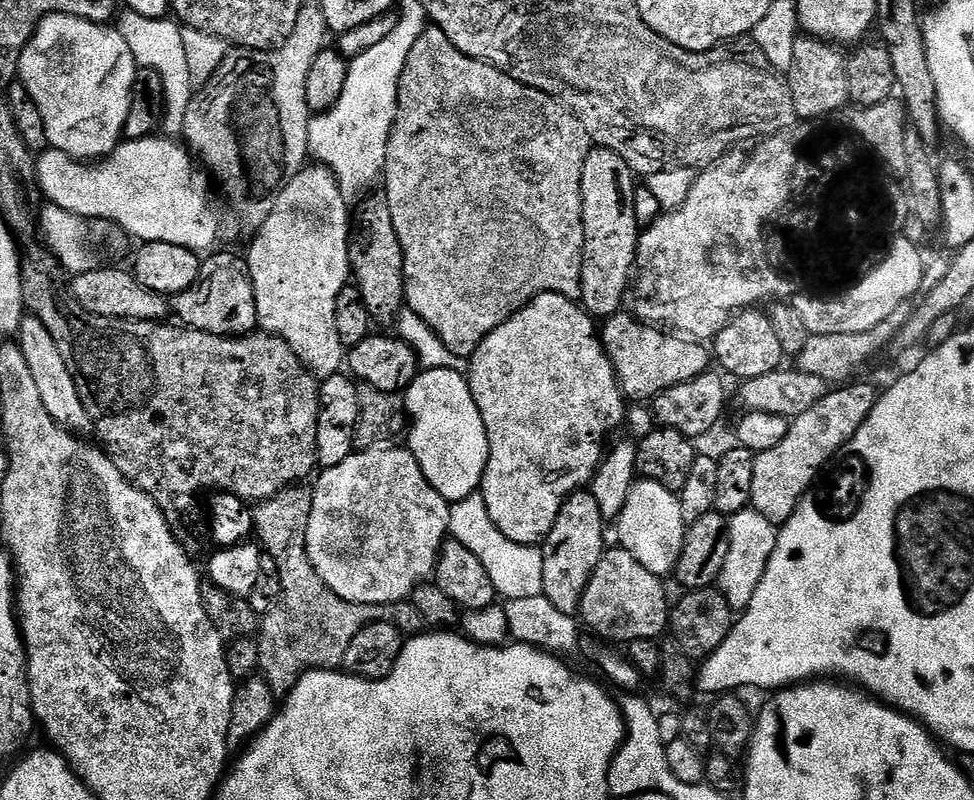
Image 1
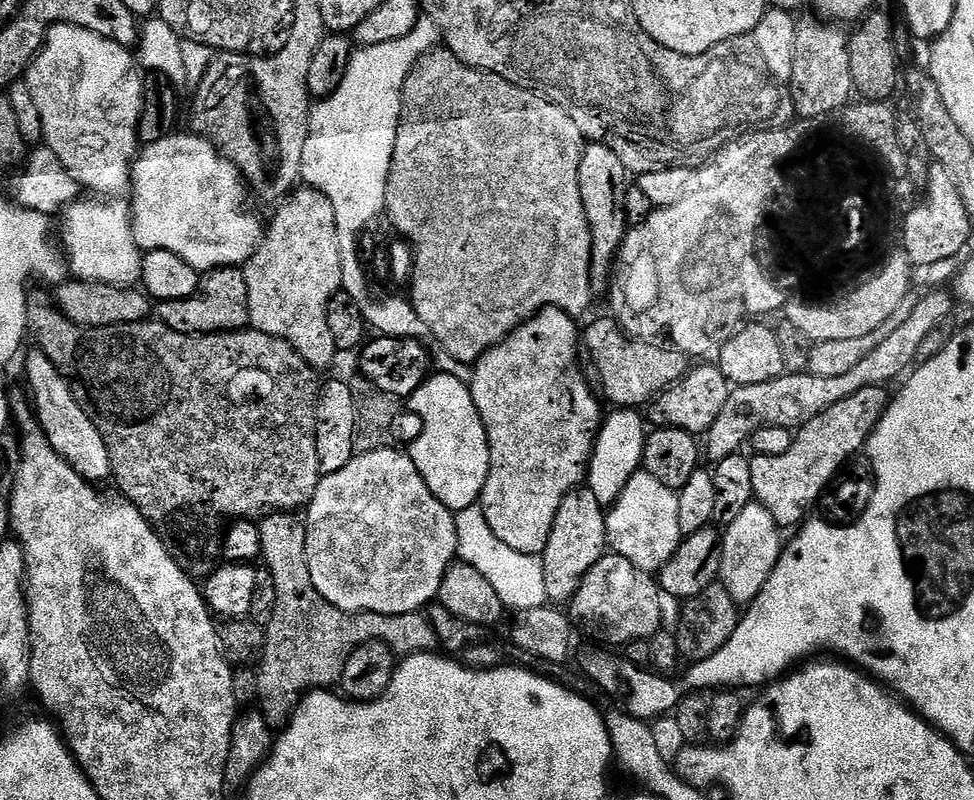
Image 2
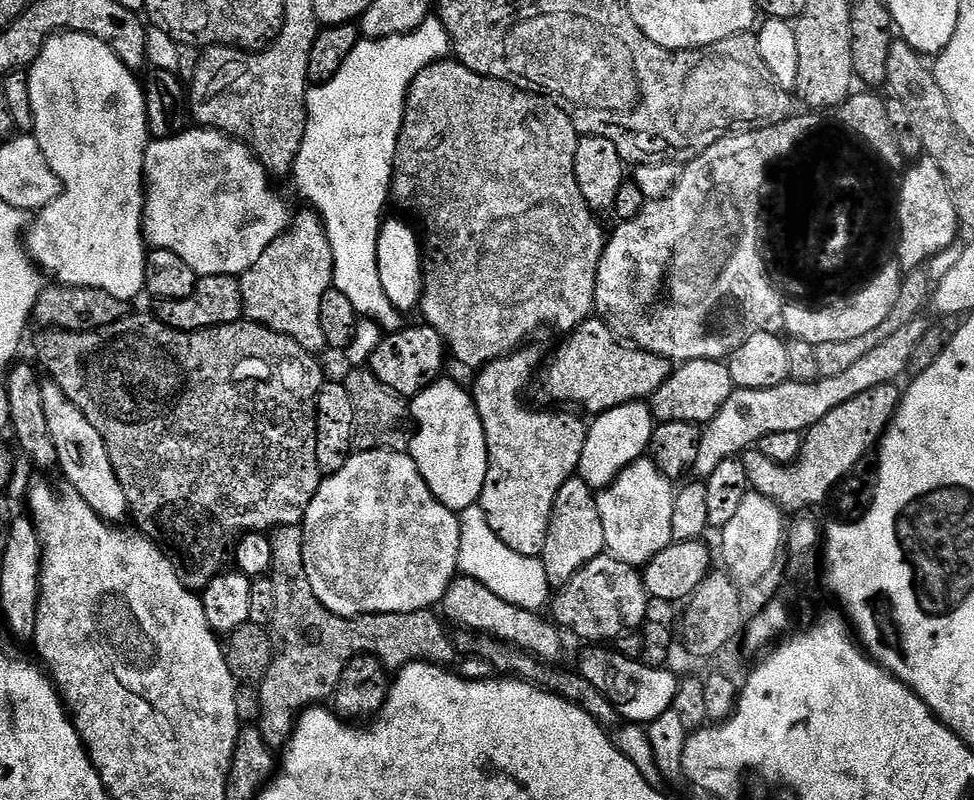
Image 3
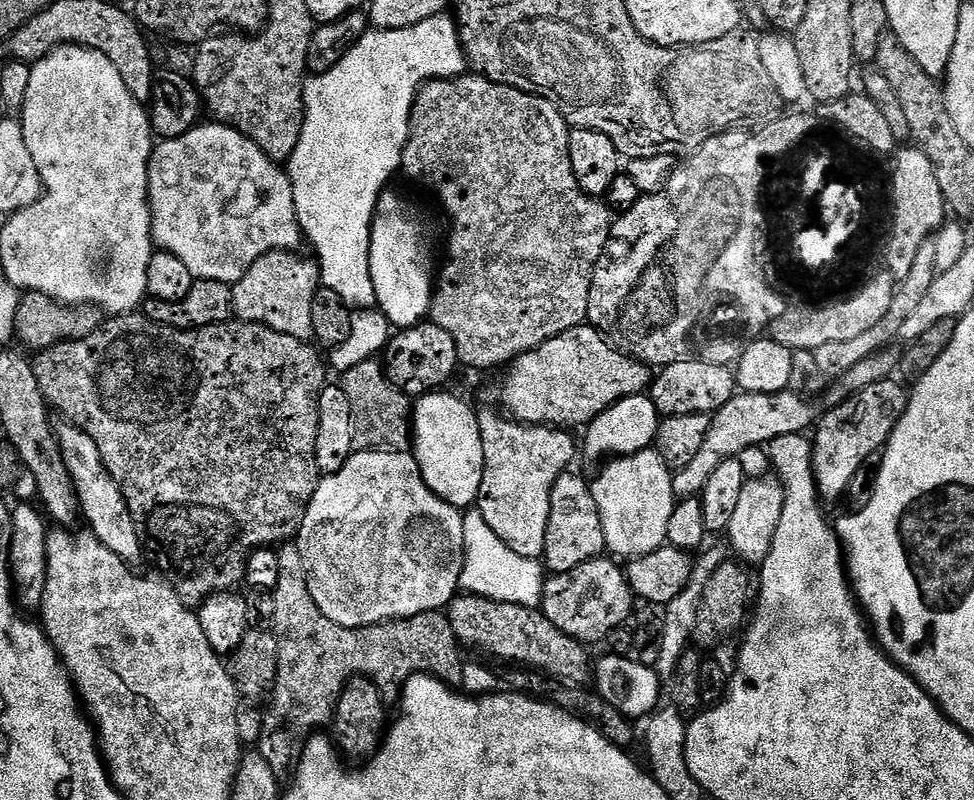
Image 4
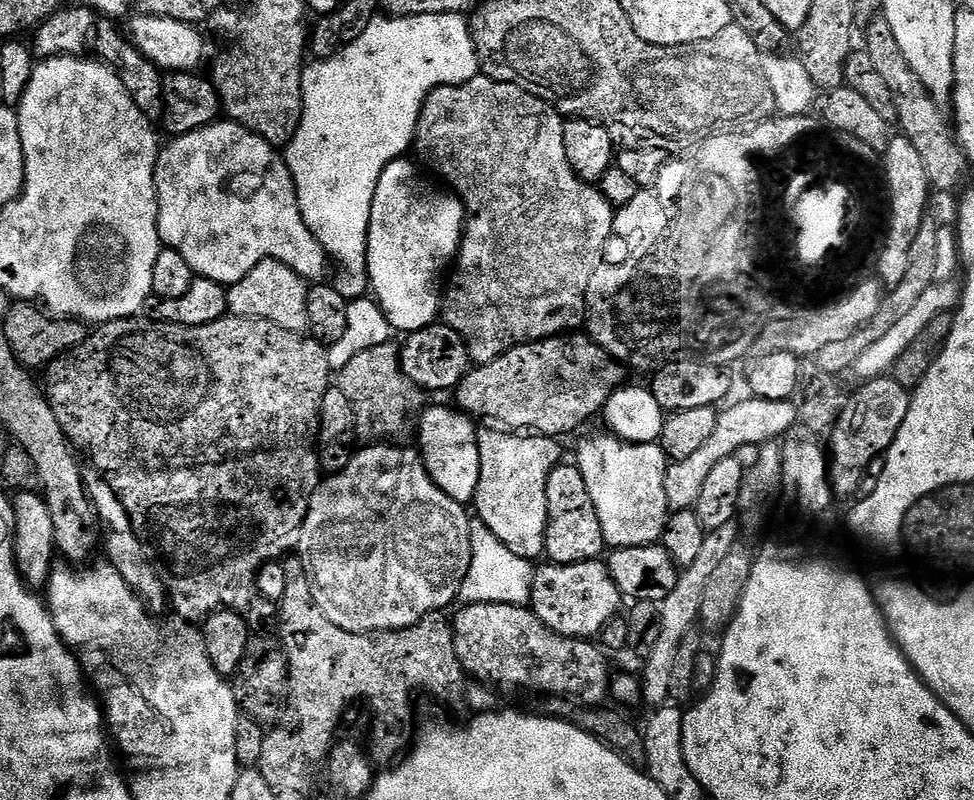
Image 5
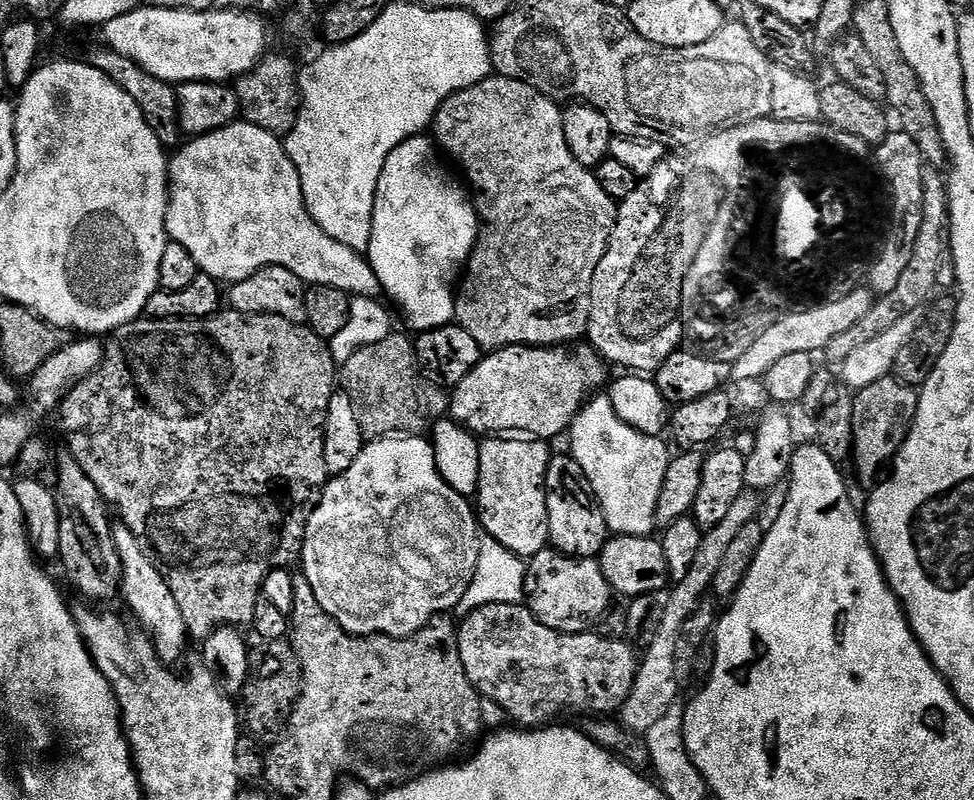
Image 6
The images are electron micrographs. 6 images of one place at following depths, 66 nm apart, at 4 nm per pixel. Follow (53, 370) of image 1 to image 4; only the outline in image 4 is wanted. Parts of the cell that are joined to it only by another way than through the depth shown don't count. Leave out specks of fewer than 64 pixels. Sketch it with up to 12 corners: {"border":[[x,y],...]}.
{"border":[[56,428],[87,527],[129,566],[142,541],[94,438]]}

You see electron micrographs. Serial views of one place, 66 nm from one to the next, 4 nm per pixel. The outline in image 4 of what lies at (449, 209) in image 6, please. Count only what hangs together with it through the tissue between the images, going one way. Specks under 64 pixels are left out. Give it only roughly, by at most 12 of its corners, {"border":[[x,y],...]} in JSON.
{"border":[[378,198],[375,307],[399,330],[429,315],[432,248],[404,200]]}

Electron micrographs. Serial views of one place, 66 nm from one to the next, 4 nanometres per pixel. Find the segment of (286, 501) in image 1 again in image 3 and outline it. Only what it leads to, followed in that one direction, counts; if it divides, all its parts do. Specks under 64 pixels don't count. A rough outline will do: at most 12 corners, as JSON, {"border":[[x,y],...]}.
{"border":[[303,527],[273,528],[278,610],[258,727],[287,745],[355,656],[457,659],[435,611],[351,618],[318,602]]}

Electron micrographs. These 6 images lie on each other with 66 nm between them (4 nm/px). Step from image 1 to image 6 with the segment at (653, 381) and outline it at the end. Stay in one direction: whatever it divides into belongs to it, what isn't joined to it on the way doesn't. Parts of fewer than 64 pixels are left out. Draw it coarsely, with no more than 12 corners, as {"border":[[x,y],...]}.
{"border":[[497,348],[451,389],[473,434],[552,442],[605,387],[600,353]]}

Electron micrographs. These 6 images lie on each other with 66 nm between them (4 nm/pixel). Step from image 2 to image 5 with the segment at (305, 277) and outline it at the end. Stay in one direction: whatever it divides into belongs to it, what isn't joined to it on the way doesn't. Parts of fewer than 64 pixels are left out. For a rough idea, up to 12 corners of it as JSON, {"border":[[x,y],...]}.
{"border":[[264,260],[228,288],[233,316],[308,332],[309,285]]}

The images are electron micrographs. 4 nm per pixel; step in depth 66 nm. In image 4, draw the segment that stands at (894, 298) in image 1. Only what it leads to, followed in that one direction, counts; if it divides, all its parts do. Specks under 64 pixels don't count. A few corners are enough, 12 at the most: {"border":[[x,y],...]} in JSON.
{"border":[[886,270],[846,304],[792,306],[771,339],[798,352],[858,338],[886,318]]}

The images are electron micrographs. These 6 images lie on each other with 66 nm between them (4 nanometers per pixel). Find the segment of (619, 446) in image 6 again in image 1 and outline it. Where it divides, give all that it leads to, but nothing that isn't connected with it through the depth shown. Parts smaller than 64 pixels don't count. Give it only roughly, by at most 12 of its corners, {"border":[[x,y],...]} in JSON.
{"border":[[637,479],[615,521],[625,548],[650,574],[680,561],[680,497]]}

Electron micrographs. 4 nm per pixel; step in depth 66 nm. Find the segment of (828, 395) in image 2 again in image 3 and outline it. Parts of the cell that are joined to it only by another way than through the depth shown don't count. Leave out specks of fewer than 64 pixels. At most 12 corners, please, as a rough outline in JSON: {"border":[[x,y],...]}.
{"border":[[917,318],[842,374],[733,390],[703,425],[695,475],[803,434],[909,371]]}

